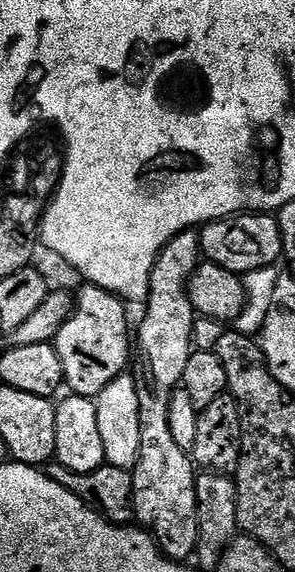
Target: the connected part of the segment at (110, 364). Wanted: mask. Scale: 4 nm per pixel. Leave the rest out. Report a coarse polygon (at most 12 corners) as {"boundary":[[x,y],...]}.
{"boundary":[[76,292],[52,341],[65,387],[95,398],[132,360],[113,292]]}

